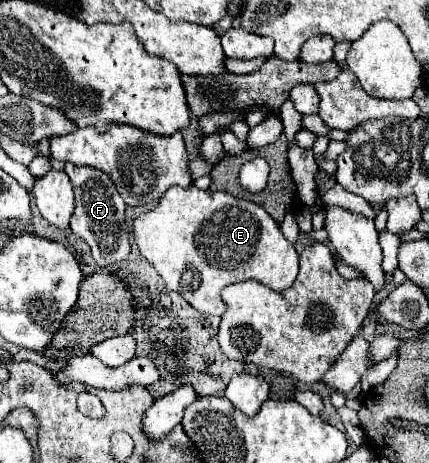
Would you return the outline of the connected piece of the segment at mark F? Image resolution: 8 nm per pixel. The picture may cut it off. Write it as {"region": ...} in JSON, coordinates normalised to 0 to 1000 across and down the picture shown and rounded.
{"region":[[[154,350],[149,371],[163,380],[163,393],[172,402],[177,449],[163,475],[168,501],[205,523],[224,570],[261,575],[270,566],[284,566],[303,549],[303,501],[294,497],[289,479],[289,432],[270,415],[261,384],[228,363],[172,359],[168,350]]]}

